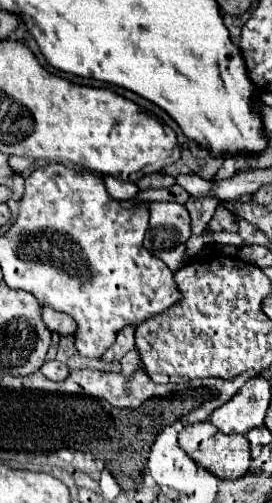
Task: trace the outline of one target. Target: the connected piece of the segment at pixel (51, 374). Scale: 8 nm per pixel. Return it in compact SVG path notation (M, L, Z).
M46 361L40 369L50 381L64 381L68 377L68 367L60 361Z

